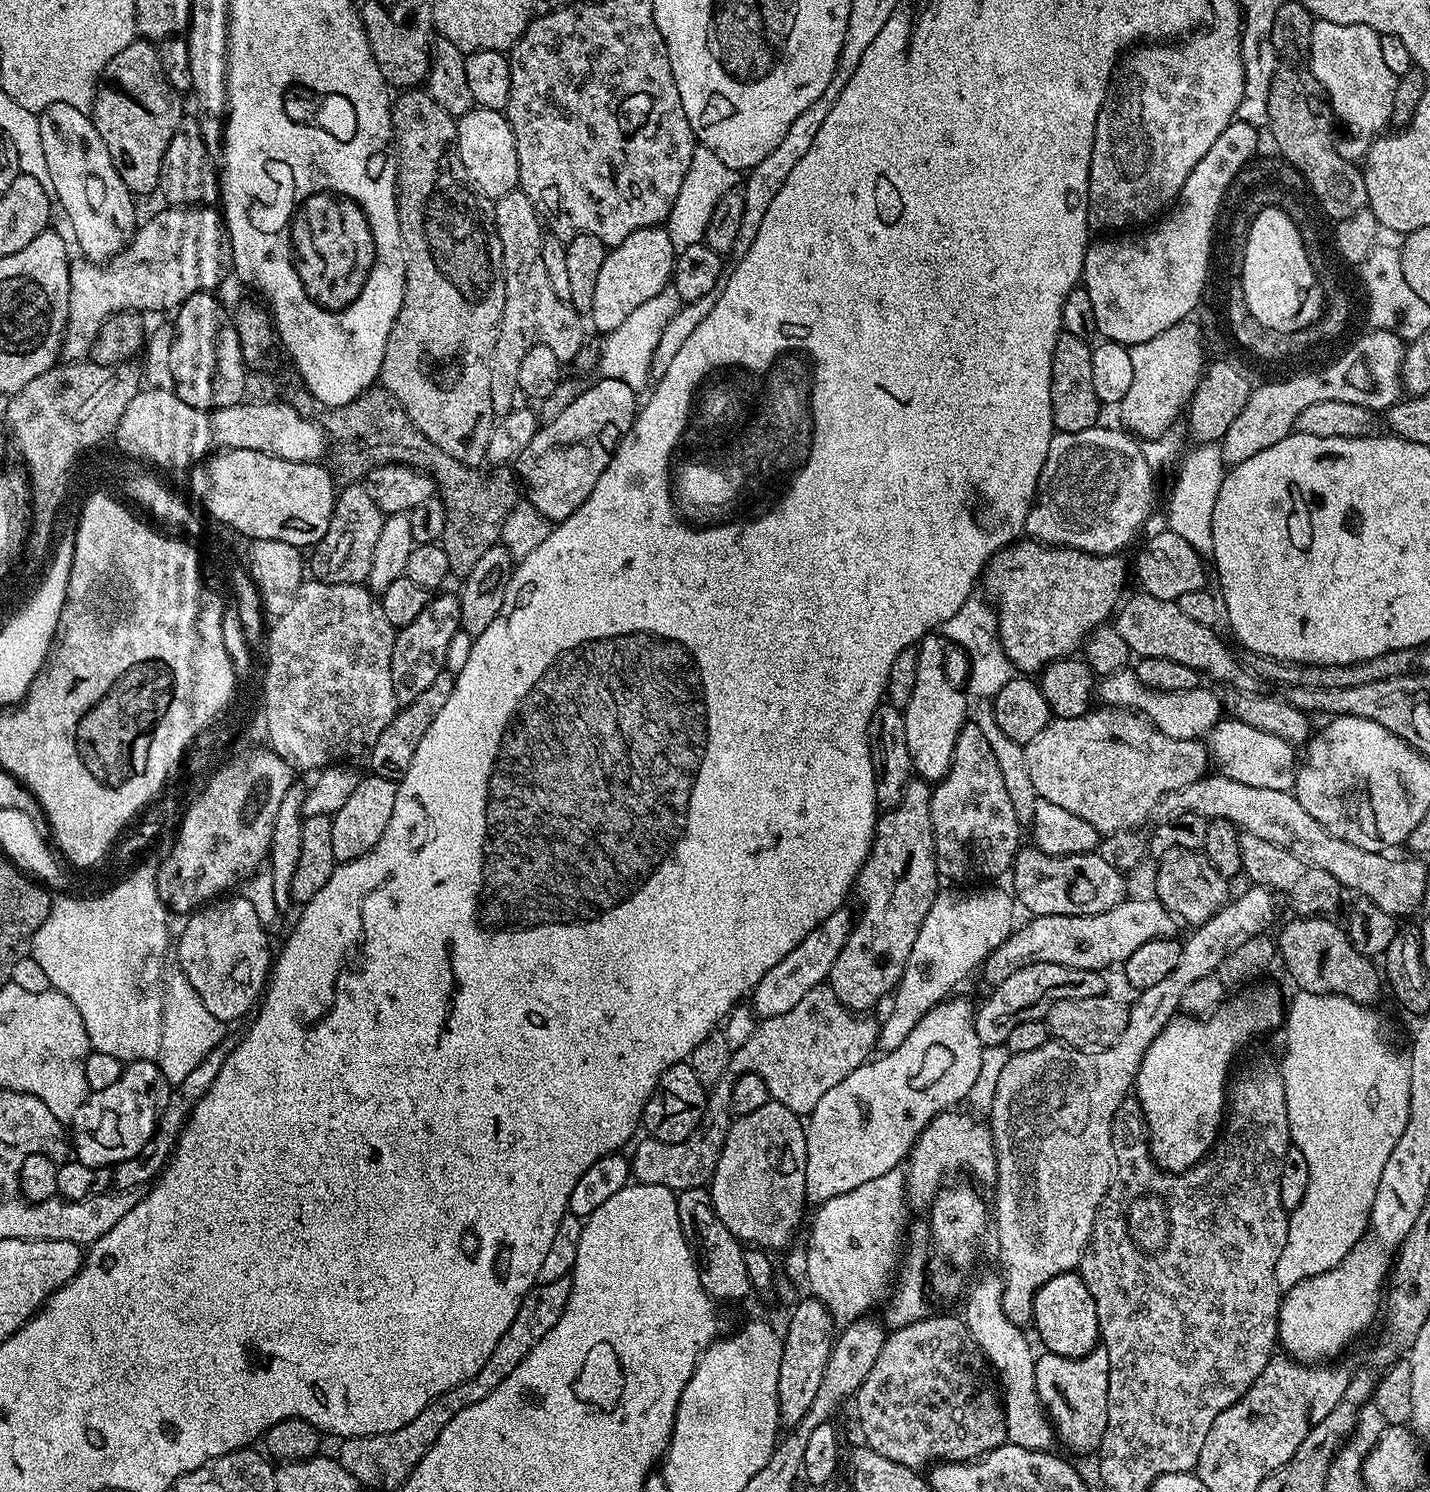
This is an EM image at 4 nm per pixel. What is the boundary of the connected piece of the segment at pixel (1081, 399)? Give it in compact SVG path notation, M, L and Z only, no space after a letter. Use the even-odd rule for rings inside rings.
M1061 331L1058 342L1054 342L1054 358L1052 359L1052 381L1050 382L1050 402L1052 403L1052 426L1056 432L1077 432L1078 430L1086 430L1087 428L1097 427L1098 421L1096 420L1100 416L1102 411L1102 405L1097 394L1094 394L1094 383L1093 383L1093 367L1091 366L1093 345L1089 341L1083 340L1082 338L1074 338L1074 334L1069 332Z

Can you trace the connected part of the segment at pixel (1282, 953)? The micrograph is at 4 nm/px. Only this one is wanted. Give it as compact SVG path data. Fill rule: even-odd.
M1305 916L1303 918L1292 918L1292 921L1285 926L1278 936L1278 956L1284 959L1284 968L1292 975L1295 986L1301 992L1318 994L1319 996L1345 996L1354 1001L1355 1004L1365 1006L1375 1005L1375 1000L1382 992L1382 976L1369 957L1364 956L1355 950L1348 940L1347 933L1343 927L1340 928L1332 921L1332 918L1324 916Z

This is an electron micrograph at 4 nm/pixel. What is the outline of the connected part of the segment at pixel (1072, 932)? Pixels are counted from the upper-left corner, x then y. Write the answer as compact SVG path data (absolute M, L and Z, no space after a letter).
M1126 898L1118 906L1114 906L1114 910L1106 910L1097 916L1063 916L1062 914L1054 914L1053 916L1032 916L1029 924L1022 923L1013 930L1005 941L1001 943L992 953L989 954L987 960L982 965L982 973L984 972L984 980L988 986L995 986L1006 982L1006 978L1010 978L1010 974L1014 974L1014 970L1022 970L1022 966L1030 966L1038 962L1054 962L1062 966L1074 966L1082 970L1104 970L1107 964L1123 965L1126 958L1130 958L1130 954L1134 954L1134 950L1138 950L1138 946L1146 946L1146 942L1151 940L1166 940L1177 935L1176 924L1177 917L1171 916L1155 898L1149 900L1132 900Z

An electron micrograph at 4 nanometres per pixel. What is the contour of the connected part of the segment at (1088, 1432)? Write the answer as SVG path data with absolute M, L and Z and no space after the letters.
M1097 1346L1090 1350L1090 1354L1078 1360L1047 1350L1041 1351L1035 1359L1034 1379L1038 1398L1048 1414L1059 1443L1064 1443L1072 1452L1095 1453L1106 1434L1108 1421L1110 1354L1106 1354L1103 1346Z

